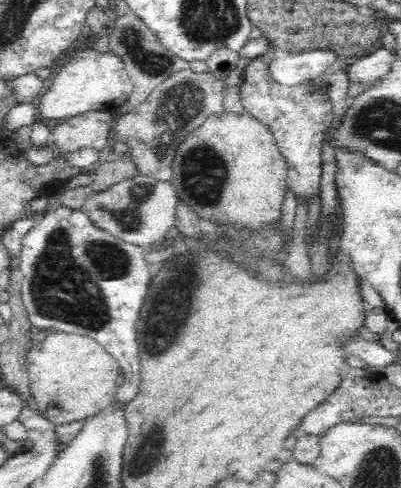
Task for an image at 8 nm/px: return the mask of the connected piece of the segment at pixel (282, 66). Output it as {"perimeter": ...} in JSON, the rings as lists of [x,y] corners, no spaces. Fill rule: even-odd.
{"perimeter":[[[316,49],[285,53],[274,58],[271,63],[271,75],[278,83],[296,85],[305,80],[314,79],[327,73],[339,55],[332,49]]]}

